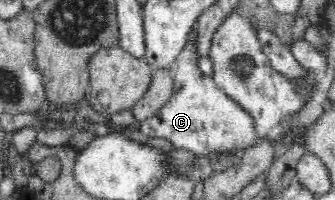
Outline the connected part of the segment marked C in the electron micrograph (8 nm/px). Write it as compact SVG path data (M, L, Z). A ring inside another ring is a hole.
M196 29L172 69L173 92L168 103L158 111L158 115L150 117L137 127L148 137L167 140L173 148L189 151L194 155L206 158L213 155L217 159L241 157L263 139L258 134L256 120L253 114L234 101L234 97L200 71L195 43Z

